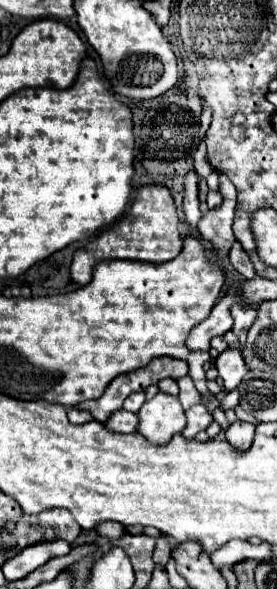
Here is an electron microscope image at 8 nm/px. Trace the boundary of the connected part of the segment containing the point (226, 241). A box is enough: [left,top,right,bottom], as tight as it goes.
[197,171,237,259]

